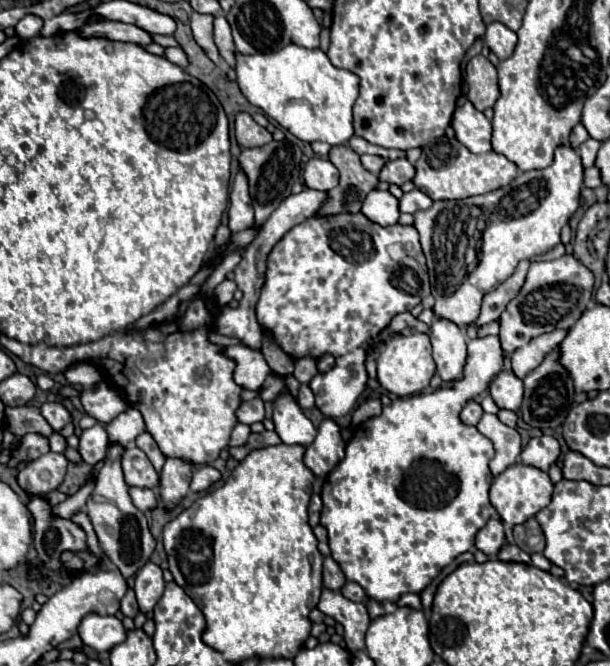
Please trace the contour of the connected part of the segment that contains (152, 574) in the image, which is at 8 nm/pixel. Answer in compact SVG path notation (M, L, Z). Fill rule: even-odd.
M148 562L134 580L134 592L138 598L138 608L142 614L150 614L158 598L164 592L164 578L160 566Z

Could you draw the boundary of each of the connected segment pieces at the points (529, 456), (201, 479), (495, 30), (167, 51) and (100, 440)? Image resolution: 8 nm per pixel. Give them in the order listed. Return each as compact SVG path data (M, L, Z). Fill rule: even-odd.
M554 436L532 438L520 454L526 466L534 466L542 472L548 472L548 468L558 460L558 456L560 456L560 444Z
M198 466L194 470L190 490L192 492L202 492L202 490L206 490L210 484L214 484L218 480L220 480L220 472L216 468L212 468L212 466Z
M492 22L492 24L486 26L484 42L486 42L486 46L498 56L498 60L506 60L506 58L510 58L510 54L514 52L516 32L512 32L510 28L506 28L506 26L500 24L500 22Z
M178 46L164 48L164 58L166 58L166 60L170 60L172 64L176 64L176 66L182 66L182 68L186 68L186 66L188 66L188 60L186 60L184 50L182 50L182 48L178 48Z
M94 424L92 428L82 432L78 452L82 454L84 462L94 466L106 456L106 444L108 444L108 438L106 438L104 424Z

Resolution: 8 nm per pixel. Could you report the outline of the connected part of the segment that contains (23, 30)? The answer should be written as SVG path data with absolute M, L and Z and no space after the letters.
M26 14L18 24L16 24L16 34L20 36L20 38L34 38L34 36L38 36L38 32L40 32L40 28L42 28L42 20L38 18L38 16L34 16L34 14Z

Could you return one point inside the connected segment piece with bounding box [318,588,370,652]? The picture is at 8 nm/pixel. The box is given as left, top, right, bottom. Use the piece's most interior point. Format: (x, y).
(354, 618)

